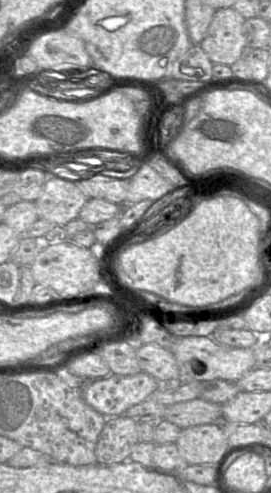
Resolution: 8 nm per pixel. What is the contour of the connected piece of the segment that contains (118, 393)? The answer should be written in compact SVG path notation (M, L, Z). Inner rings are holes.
M144 372L128 376L109 374L104 378L95 380L81 393L84 401L98 413L120 416L130 407L150 398L158 388L159 382Z

